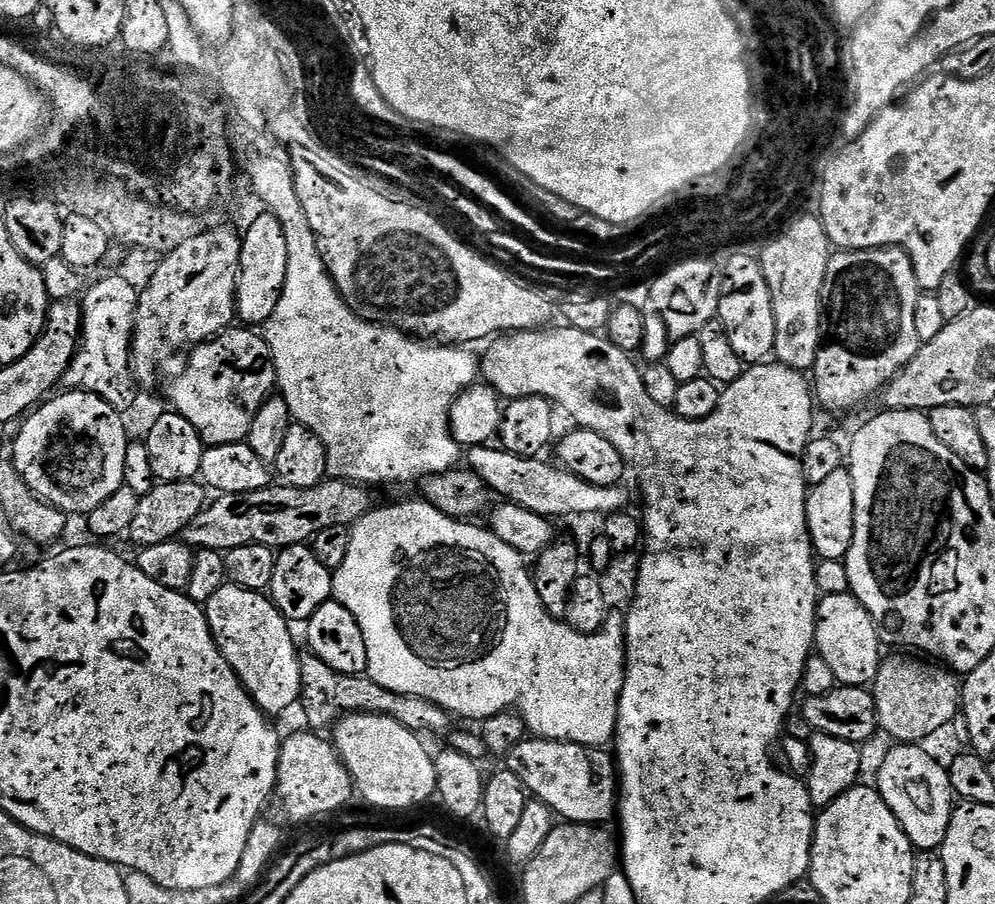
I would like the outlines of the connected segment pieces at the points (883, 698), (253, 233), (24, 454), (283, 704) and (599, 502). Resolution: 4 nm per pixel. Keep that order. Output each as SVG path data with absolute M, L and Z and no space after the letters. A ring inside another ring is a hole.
M902 652L892 655L881 659L878 674L870 685L877 725L895 743L920 744L942 728L947 729L956 718L961 703L960 684L945 667Z
M267 210L261 211L261 213L261 216L253 218L252 225L250 225L248 229L243 229L242 239L240 241L240 277L236 280L236 314L239 323L244 326L263 326L266 324L271 314L277 309L278 300L282 297L283 284L286 282L287 248L286 237L282 234L282 222L278 222L278 218L274 218L272 213Z
M64 390L61 393L61 396L53 395L45 399L19 425L20 433L12 444L10 459L26 486L30 486L39 500L53 504L65 514L87 514L94 510L94 506L102 506L102 502L106 502L110 494L124 487L124 451L128 449L130 437L128 428L124 425L125 417L114 410L109 402L103 401L94 393L84 391Z
M224 583L222 590L210 598L206 606L208 625L212 631L214 642L218 650L226 658L226 662L234 670L234 674L240 680L240 684L260 711L269 718L275 718L283 714L287 708L296 708L300 698L302 686L302 672L300 670L301 649L296 649L296 640L292 637L290 621L284 617L275 604L264 592L255 592L240 588L236 584Z
M481 446L467 449L466 464L472 471L476 472L478 478L488 487L489 492L499 497L501 501L517 504L526 510L534 510L534 514L539 516L549 518L557 518L556 516L597 516L597 518L603 518L609 516L611 512L619 512L629 507L628 496L623 492L623 487L602 488L594 486L590 482L578 478L563 466L557 466L555 463L552 463L553 465L547 464L544 458L515 456L503 446Z

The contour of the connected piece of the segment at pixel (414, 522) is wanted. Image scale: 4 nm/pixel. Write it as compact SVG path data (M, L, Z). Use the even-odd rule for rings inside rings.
M422 498L415 499L405 504L392 504L389 508L373 507L357 524L351 525L350 551L346 553L346 562L335 569L332 578L335 599L346 606L346 610L354 614L358 626L362 626L362 638L366 638L366 650L370 657L366 673L368 679L391 692L429 700L459 719L461 716L464 720L483 722L499 712L515 709L533 737L607 749L616 734L618 702L624 685L624 632L621 625L609 622L601 631L585 636L576 632L563 619L551 616L542 606L533 573L529 565L528 568L524 565L527 564L525 557L520 556L518 550L506 546L506 542L502 542L502 538L495 536L487 527L479 528L479 523L455 520L425 503Z

